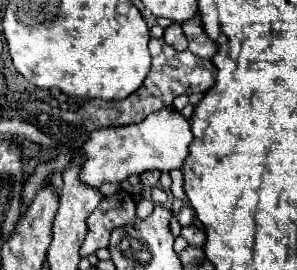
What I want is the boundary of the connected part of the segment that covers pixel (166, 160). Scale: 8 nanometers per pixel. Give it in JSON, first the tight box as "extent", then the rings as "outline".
{"extent":[80,108,192,188],"outline":[[[166,108],[162,112],[150,114],[146,120],[122,126],[122,128],[104,128],[92,134],[92,138],[84,144],[82,154],[84,160],[80,164],[80,180],[86,186],[100,188],[104,182],[120,184],[132,174],[142,174],[146,170],[160,170],[170,172],[174,168],[182,168],[188,148],[192,142],[192,130],[190,122],[172,108]]]}

